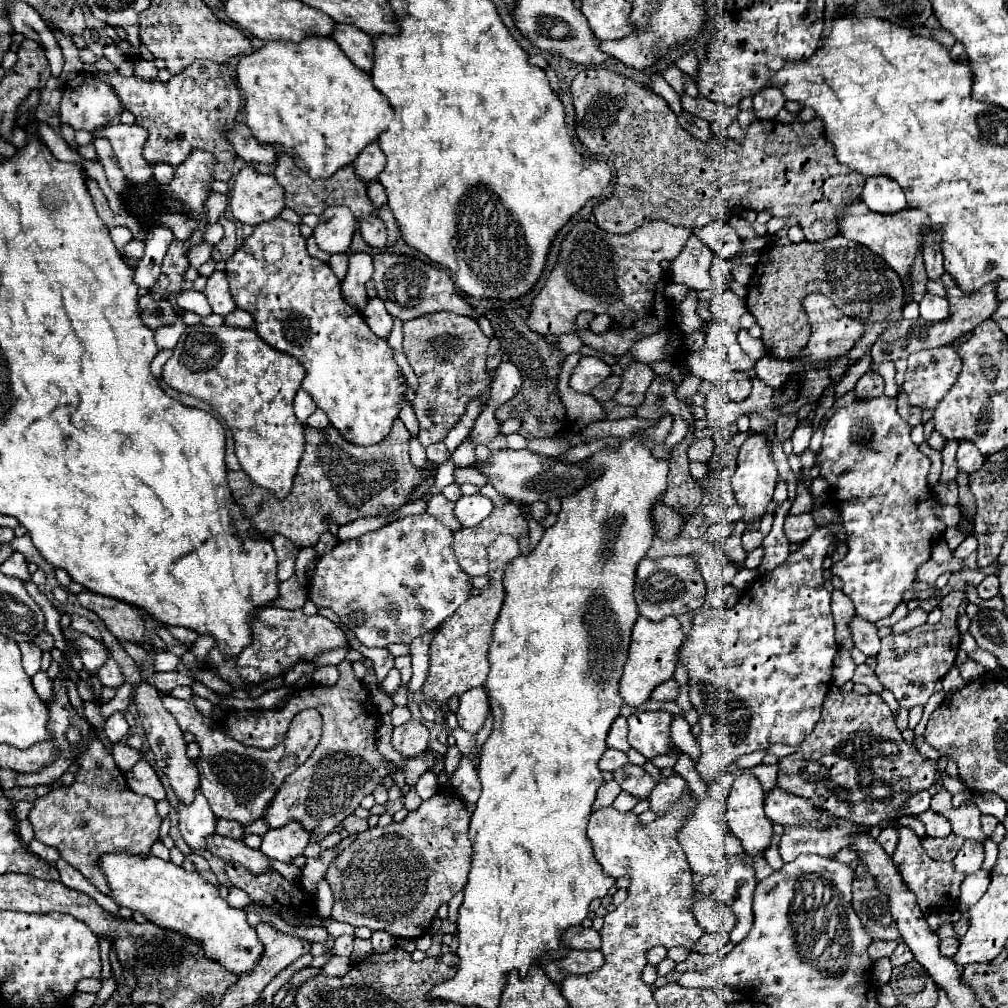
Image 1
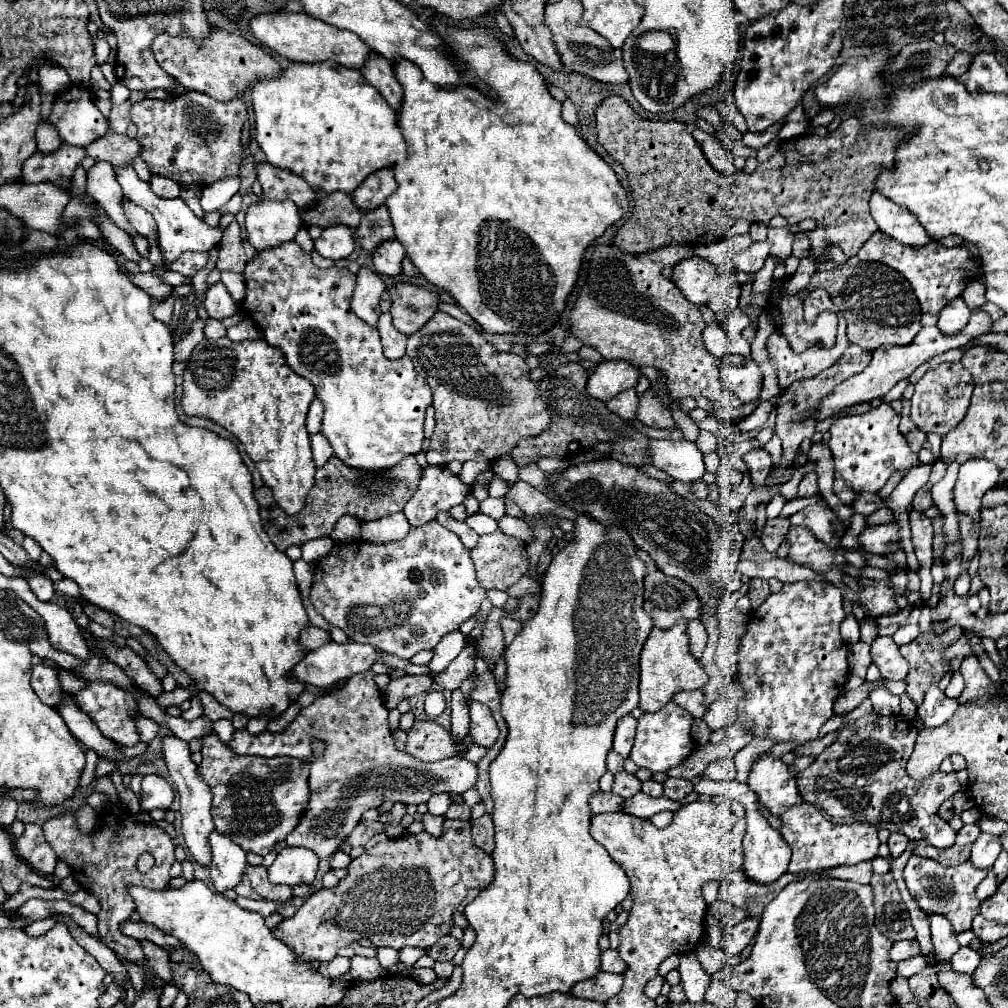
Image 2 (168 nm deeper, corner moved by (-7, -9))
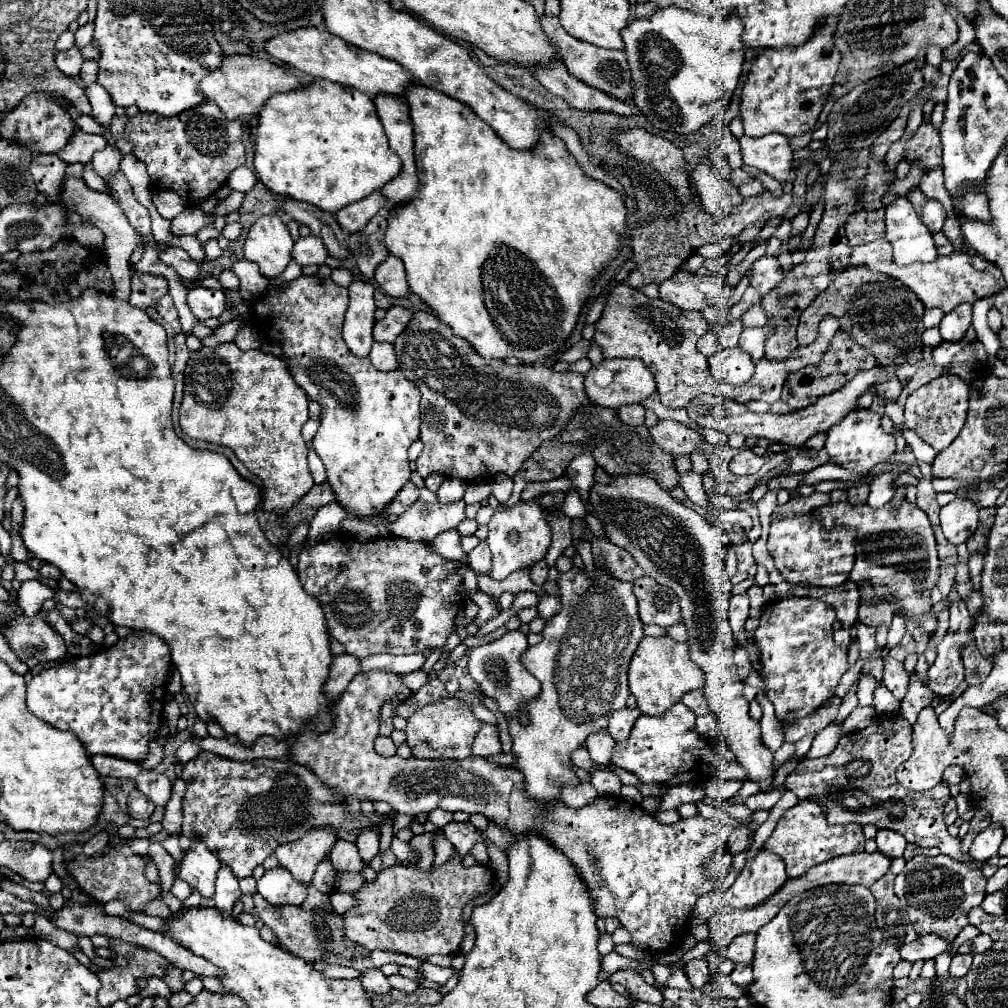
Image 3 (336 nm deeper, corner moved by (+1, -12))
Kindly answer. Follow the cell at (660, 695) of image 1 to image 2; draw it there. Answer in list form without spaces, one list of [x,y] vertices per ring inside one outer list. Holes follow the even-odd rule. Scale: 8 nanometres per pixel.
[[[700,690],[674,694],[672,696],[672,702],[676,702],[682,708],[686,708],[694,718],[702,718],[704,712],[706,712],[706,708],[704,708],[704,694]]]

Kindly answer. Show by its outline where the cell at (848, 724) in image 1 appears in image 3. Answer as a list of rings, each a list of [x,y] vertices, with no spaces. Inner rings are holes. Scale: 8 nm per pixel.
[[[882,717],[870,727],[842,737],[840,745],[824,759],[800,761],[796,771],[786,779],[786,787],[798,795],[798,799],[810,799],[826,803],[826,769],[828,769],[828,819],[840,823],[876,825],[878,829],[892,829],[906,837],[908,843],[918,847],[938,847],[944,855],[966,863],[972,869],[982,869],[970,853],[960,851],[960,839],[950,837],[944,823],[944,805],[950,799],[948,783],[940,783],[930,791],[908,791],[896,781],[896,769],[912,755],[912,725],[900,717]]]

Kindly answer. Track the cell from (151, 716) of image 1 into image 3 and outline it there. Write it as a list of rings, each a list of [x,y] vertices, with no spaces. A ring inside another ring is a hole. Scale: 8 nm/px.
[[[192,843],[192,851],[184,855],[184,863],[180,863],[180,879],[188,881],[202,897],[214,897],[214,881],[220,869],[220,861],[212,851],[208,851],[202,843]]]

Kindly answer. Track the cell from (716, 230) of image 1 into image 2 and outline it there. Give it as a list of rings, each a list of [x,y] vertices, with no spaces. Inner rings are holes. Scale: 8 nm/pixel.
[[[754,242],[746,250],[734,252],[730,262],[734,268],[738,268],[742,272],[758,272],[764,266],[764,260],[768,258],[768,254],[770,254],[768,242]]]

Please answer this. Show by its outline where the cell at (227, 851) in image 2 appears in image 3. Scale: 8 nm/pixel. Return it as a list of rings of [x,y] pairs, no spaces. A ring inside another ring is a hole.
[[[220,867],[218,879],[216,879],[216,895],[214,895],[216,909],[224,917],[232,917],[232,909],[234,909],[236,901],[240,899],[240,895],[242,895],[242,891],[240,891],[238,881],[232,875],[232,871],[228,871],[228,867]]]

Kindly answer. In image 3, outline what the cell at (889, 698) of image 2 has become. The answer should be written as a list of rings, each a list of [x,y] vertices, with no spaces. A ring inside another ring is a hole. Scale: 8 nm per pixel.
[[[862,675],[860,685],[858,685],[858,701],[860,701],[860,705],[870,705],[872,703],[876,685],[878,685],[878,681],[874,681],[870,675]]]

